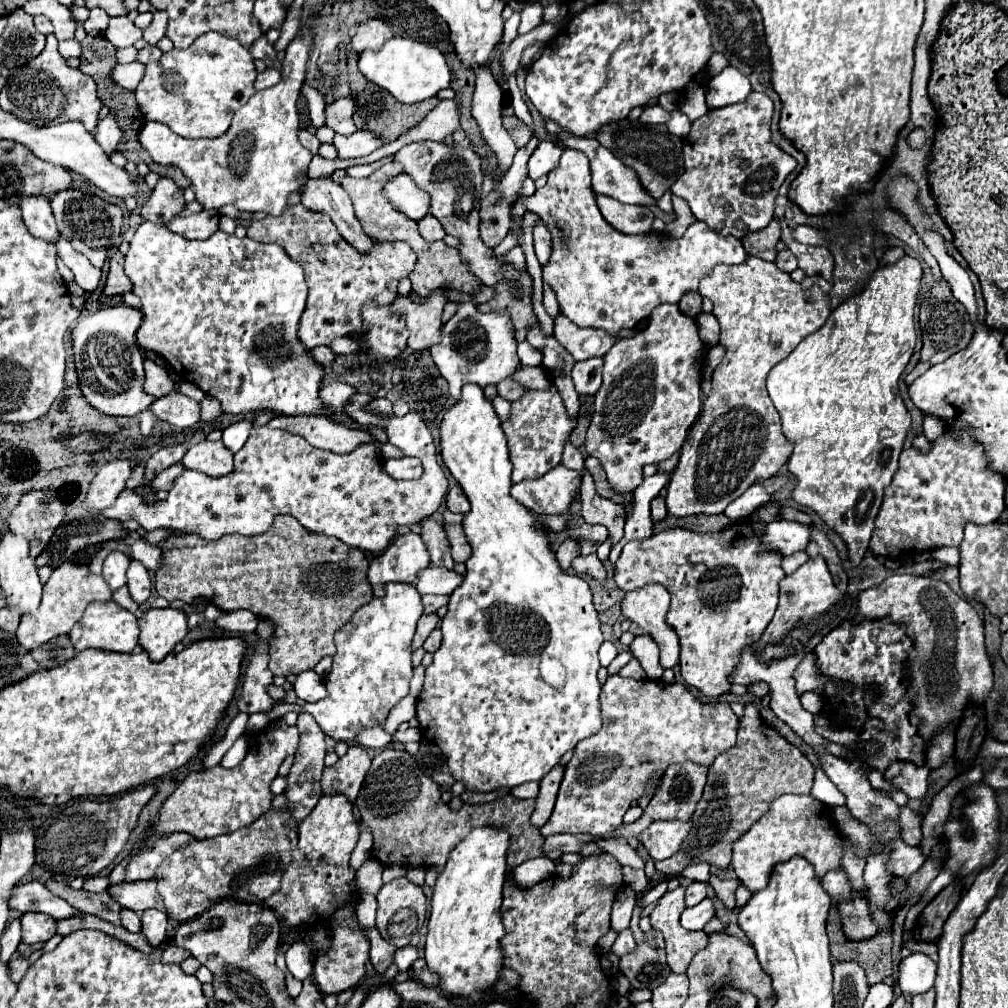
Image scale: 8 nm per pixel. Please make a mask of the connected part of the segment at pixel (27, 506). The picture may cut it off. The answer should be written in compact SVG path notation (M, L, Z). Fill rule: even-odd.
M29 492L11 512L9 528L13 528L13 534L27 538L31 558L37 558L63 516L63 502L53 492Z

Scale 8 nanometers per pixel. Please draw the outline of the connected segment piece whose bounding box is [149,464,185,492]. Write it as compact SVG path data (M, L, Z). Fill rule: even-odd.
M175 464L175 466L171 466L171 468L167 468L167 470L163 470L161 474L157 474L155 478L153 478L153 482L149 484L155 492L159 492L159 490L169 490L171 486L173 486L173 480L175 480L175 476L177 474L181 474L183 472L183 464Z

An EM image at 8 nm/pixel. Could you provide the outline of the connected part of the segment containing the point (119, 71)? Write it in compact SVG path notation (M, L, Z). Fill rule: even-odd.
M141 62L117 64L113 70L113 81L127 90L135 90L145 74L145 66Z

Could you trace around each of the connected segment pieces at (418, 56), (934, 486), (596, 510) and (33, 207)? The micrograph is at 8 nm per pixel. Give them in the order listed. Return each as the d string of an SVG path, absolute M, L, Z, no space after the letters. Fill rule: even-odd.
M391 38L377 52L373 50L361 52L359 70L367 80L387 90L391 96L395 96L403 104L415 104L415 102L433 98L439 90L449 88L449 82L451 82L451 72L441 50L411 38Z
M951 430L943 432L925 454L913 446L905 448L875 518L871 552L901 560L925 550L959 548L967 522L995 522L1005 510L1005 478L991 470L985 458L985 448L967 430L959 436L953 436Z
M587 470L583 474L579 498L581 498L581 514L583 514L585 522L605 526L609 530L611 546L619 544L619 540L623 538L623 526L625 526L627 512L621 504L615 504L613 500L597 496L597 492L593 488L593 478L589 476Z
M47 198L23 200L21 210L23 210L23 222L33 236L43 238L43 240L53 242L53 244L57 242L59 230L55 226L55 218L53 218L53 212L51 212Z

